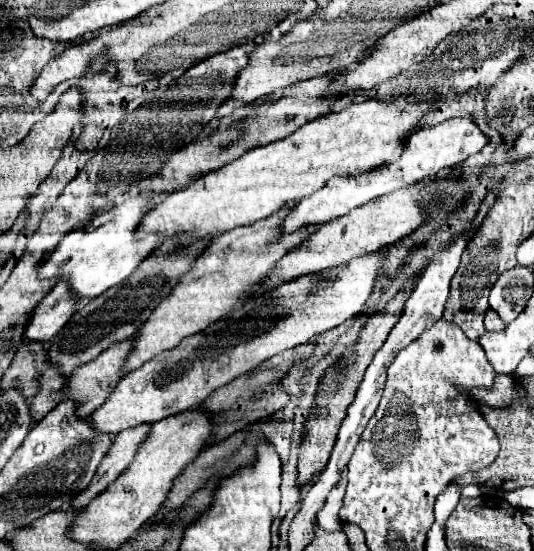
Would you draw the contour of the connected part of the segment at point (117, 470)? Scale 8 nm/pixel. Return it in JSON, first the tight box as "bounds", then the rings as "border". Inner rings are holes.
{"bounds":[71,424,149,510],"border":[[[141,424],[137,428],[123,430],[115,438],[115,444],[111,444],[111,452],[107,452],[107,460],[103,460],[103,464],[99,464],[99,472],[95,472],[95,480],[91,480],[91,484],[83,492],[79,492],[75,500],[71,500],[73,510],[89,504],[99,492],[103,492],[103,488],[107,488],[107,484],[111,484],[127,468],[143,438],[149,436],[149,430],[149,424]]]}

